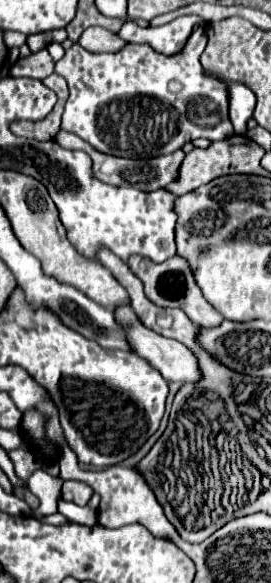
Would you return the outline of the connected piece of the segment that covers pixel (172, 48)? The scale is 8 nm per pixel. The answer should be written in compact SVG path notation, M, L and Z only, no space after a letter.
M125 16L125 24L117 34L127 42L149 44L155 52L171 56L185 46L185 40L189 38L195 22L197 16L179 16L163 26L142 28L137 26L135 20L129 20L129 16Z

